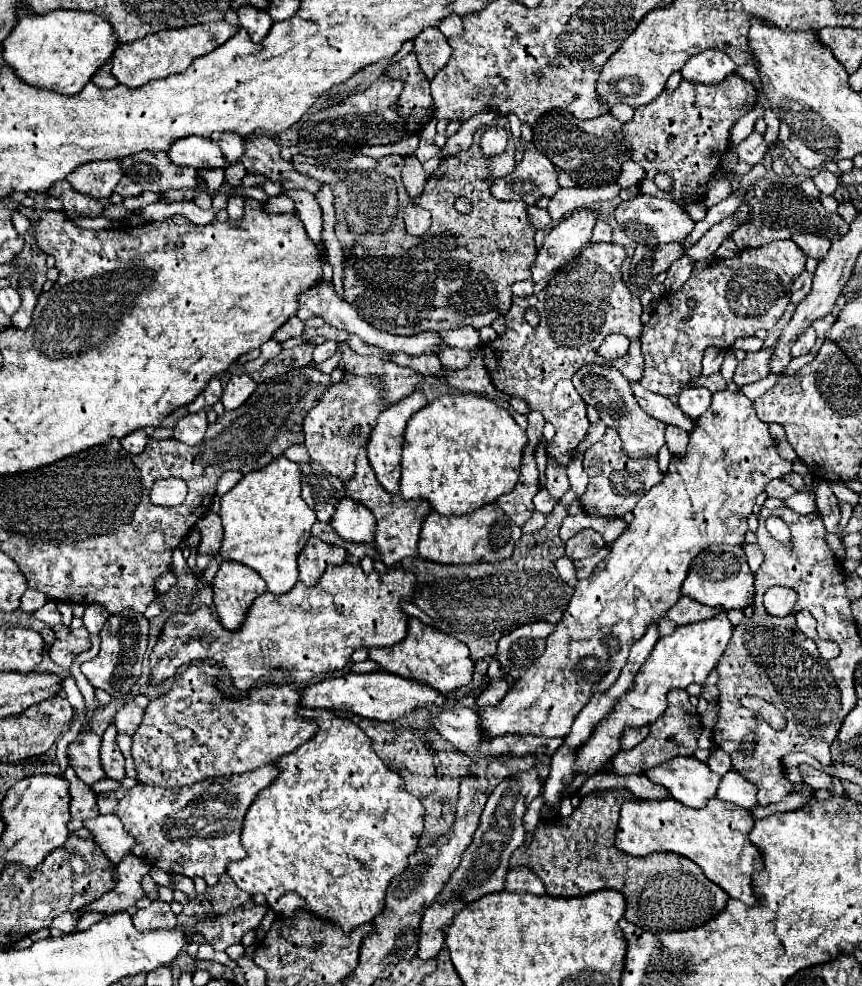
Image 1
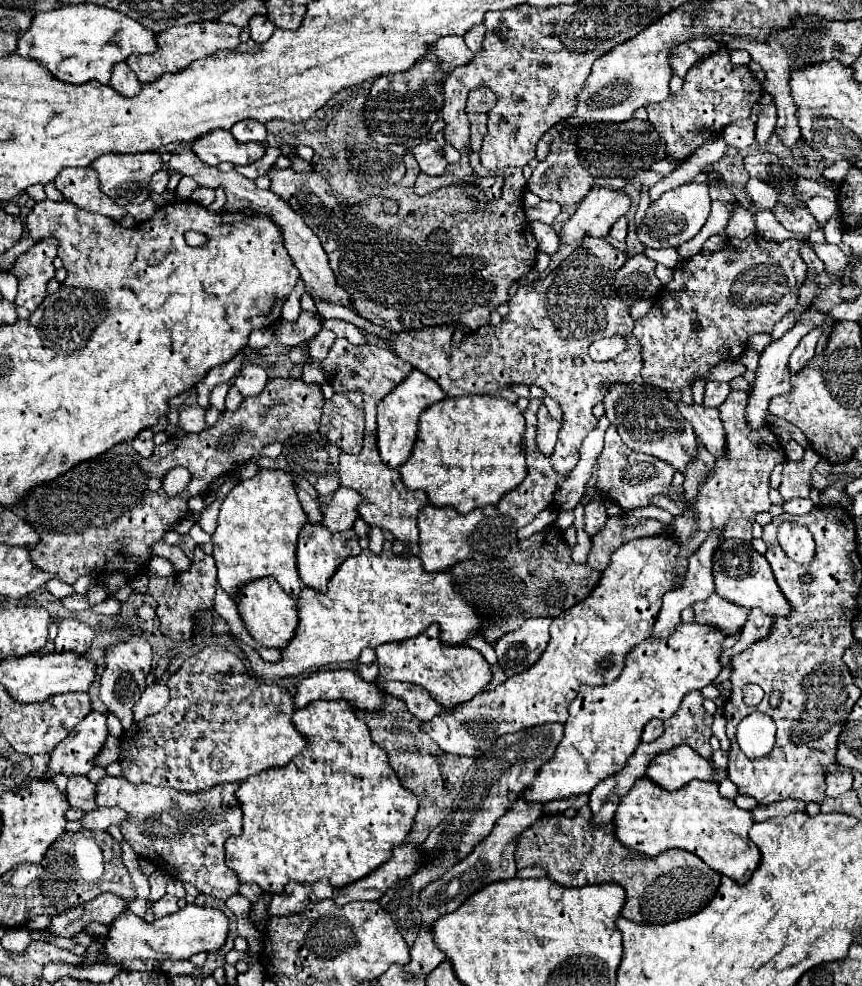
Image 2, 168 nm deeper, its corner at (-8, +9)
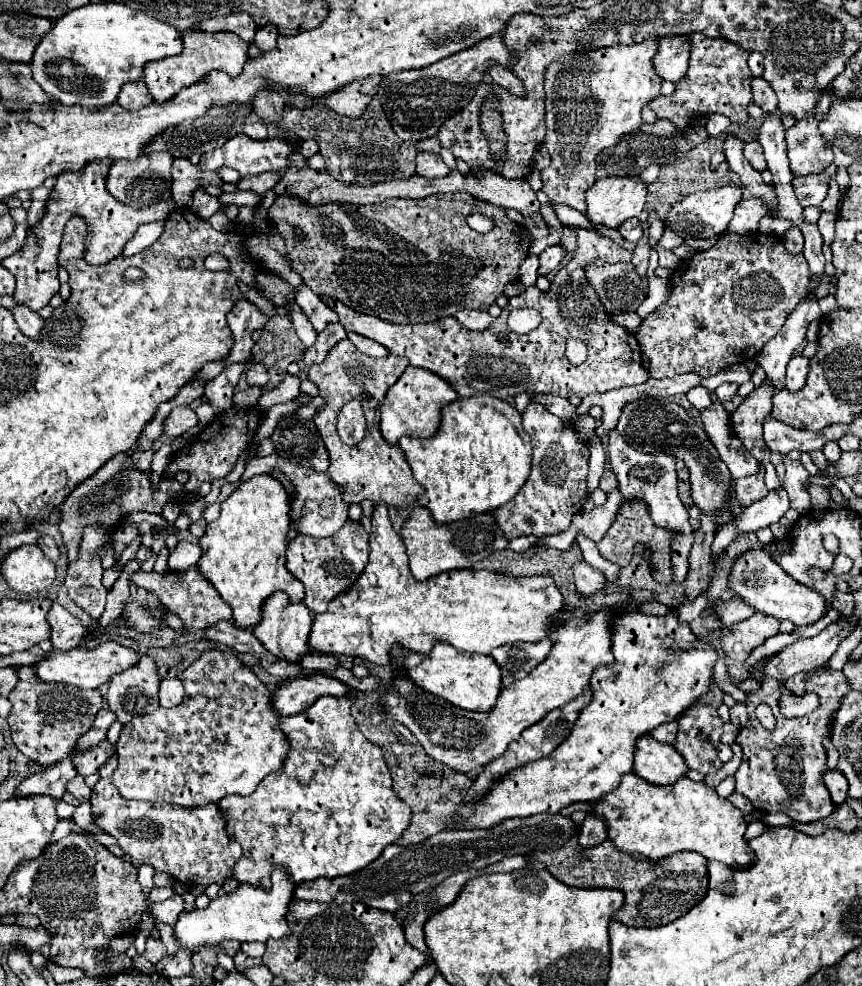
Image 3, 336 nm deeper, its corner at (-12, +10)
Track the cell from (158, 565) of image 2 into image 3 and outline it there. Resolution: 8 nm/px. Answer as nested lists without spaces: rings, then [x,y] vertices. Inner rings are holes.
[[[179,541],[175,549],[171,549],[169,555],[169,563],[167,567],[171,571],[187,571],[189,567],[193,567],[201,557],[201,547],[189,541]]]

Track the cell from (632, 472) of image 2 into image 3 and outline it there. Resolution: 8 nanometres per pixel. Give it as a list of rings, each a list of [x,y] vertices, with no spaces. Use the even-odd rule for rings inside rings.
[[[611,431],[609,445],[609,467],[617,473],[619,491],[625,499],[643,499],[649,505],[649,513],[653,515],[653,523],[663,527],[675,535],[671,543],[671,565],[673,565],[673,581],[683,583],[689,571],[689,551],[693,545],[693,529],[689,525],[689,515],[677,497],[677,473],[675,473],[675,457],[669,453],[639,453],[635,451],[617,431]]]

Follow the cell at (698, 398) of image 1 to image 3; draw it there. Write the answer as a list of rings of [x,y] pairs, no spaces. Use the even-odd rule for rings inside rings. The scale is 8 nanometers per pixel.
[[[723,383],[723,385],[717,387],[715,393],[717,393],[719,401],[729,401],[729,399],[733,399],[737,395],[737,389],[739,389],[737,383]]]

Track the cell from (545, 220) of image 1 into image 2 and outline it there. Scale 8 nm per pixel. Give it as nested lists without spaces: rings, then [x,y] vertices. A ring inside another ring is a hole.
[[[535,220],[535,222],[531,222],[531,230],[533,230],[533,236],[539,242],[539,250],[543,250],[547,254],[553,254],[559,248],[559,238],[549,224]]]

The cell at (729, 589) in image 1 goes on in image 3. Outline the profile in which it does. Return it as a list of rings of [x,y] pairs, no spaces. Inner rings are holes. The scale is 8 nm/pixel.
[[[763,549],[761,551],[747,551],[743,557],[735,561],[729,587],[755,611],[761,611],[765,615],[777,617],[777,619],[789,619],[797,627],[801,625],[813,625],[827,613],[825,597],[813,591],[811,587],[797,583],[791,575],[787,575]]]

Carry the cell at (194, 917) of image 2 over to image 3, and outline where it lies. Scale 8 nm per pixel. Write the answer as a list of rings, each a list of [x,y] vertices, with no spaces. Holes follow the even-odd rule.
[[[277,865],[271,873],[271,889],[265,891],[261,885],[239,885],[235,891],[219,895],[219,899],[213,899],[205,909],[193,909],[183,911],[179,915],[179,921],[175,925],[175,935],[179,939],[179,945],[195,951],[203,947],[215,947],[221,941],[261,941],[267,939],[281,939],[285,935],[291,935],[291,929],[285,921],[285,915],[289,913],[289,903],[293,901],[295,883],[291,883],[291,877],[287,871]]]

